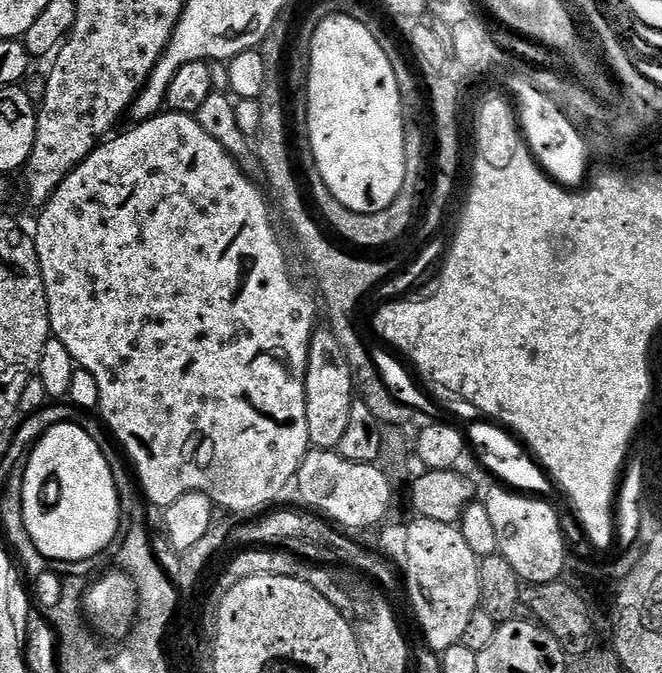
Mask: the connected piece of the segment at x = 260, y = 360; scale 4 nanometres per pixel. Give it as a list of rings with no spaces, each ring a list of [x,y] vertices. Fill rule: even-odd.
[[[165,110],[132,127],[121,136],[105,139],[56,187],[47,204],[39,209],[40,221],[36,224],[34,239],[48,299],[48,326],[55,340],[70,350],[77,365],[89,371],[98,382],[98,412],[104,415],[117,442],[128,451],[136,467],[136,476],[144,487],[144,496],[150,503],[165,510],[186,493],[201,492],[213,505],[220,507],[221,504],[225,513],[256,514],[272,506],[267,504],[274,503],[283,494],[284,487],[295,481],[296,472],[310,450],[306,426],[306,370],[308,347],[318,327],[317,301],[314,296],[312,301],[311,294],[292,277],[288,252],[276,233],[276,224],[272,221],[274,208],[265,189],[263,192],[248,177],[251,175],[241,163],[206,134],[195,115]]]

